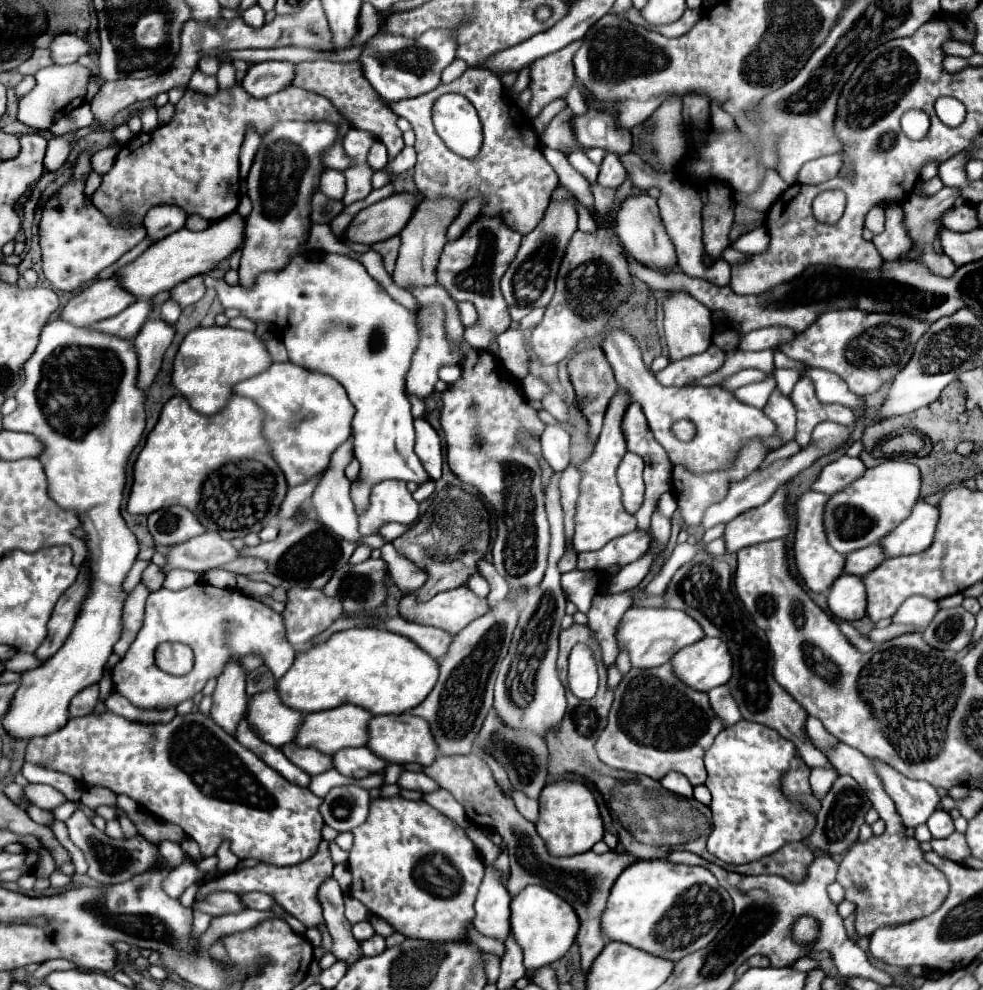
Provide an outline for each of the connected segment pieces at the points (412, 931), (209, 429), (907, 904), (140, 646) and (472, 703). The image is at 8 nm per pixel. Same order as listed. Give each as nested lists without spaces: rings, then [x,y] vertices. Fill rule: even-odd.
[[[397,795],[389,799],[373,799],[367,821],[351,833],[355,841],[349,853],[349,871],[353,875],[351,895],[355,899],[377,917],[391,923],[395,931],[405,937],[443,943],[469,939],[469,925],[475,915],[473,903],[485,875],[485,865],[471,839],[455,821],[441,815],[425,801],[407,801]]]
[[[183,395],[171,397],[155,429],[149,433],[145,449],[139,453],[133,467],[133,487],[127,503],[129,513],[153,513],[169,505],[183,505],[191,509],[207,531],[217,531],[223,539],[245,537],[247,533],[259,533],[265,525],[277,519],[277,511],[285,499],[287,483],[283,471],[277,467],[273,455],[269,455],[269,443],[261,435],[261,423],[265,413],[257,403],[247,397],[231,397],[227,407],[215,415],[201,415],[191,409]]]
[[[837,743],[825,755],[839,773],[845,773],[857,779],[857,783],[863,787],[873,807],[877,809],[879,817],[887,825],[881,837],[871,837],[865,843],[857,841],[843,855],[843,861],[837,871],[837,883],[841,883],[841,887],[845,889],[845,899],[855,905],[855,933],[859,937],[871,937],[873,931],[877,931],[879,927],[903,925],[937,911],[937,907],[941,907],[943,899],[949,895],[949,883],[945,875],[937,871],[937,867],[925,863],[925,851],[921,849],[919,841],[907,837],[905,825],[899,813],[895,811],[893,799],[885,793],[885,787],[881,783],[881,777],[875,771],[873,761],[861,755],[861,751],[845,743]],[[857,885],[863,885],[865,889],[859,891]]]
[[[199,581],[181,591],[159,589],[149,593],[145,603],[143,627],[137,639],[131,643],[125,657],[113,667],[113,685],[135,707],[165,709],[175,707],[185,699],[195,697],[211,677],[219,677],[225,661],[231,657],[243,657],[257,653],[265,659],[275,679],[285,675],[293,665],[295,647],[285,639],[281,615],[263,603],[241,595],[237,589],[219,589],[205,581]],[[159,643],[185,643],[195,653],[193,671],[177,677],[161,671],[155,663],[155,649]]]
[[[505,597],[503,603],[489,609],[481,619],[467,625],[461,635],[455,635],[449,653],[441,659],[437,685],[433,687],[429,697],[411,711],[413,715],[429,721],[443,755],[467,755],[473,751],[473,739],[477,737],[485,715],[493,707],[493,683],[503,653],[507,653],[509,649],[517,617],[519,605]]]

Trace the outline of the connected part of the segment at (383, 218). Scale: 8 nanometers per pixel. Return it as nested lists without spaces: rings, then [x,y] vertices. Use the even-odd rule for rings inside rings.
[[[393,193],[379,203],[363,209],[347,227],[347,241],[373,245],[401,233],[401,227],[413,217],[417,207],[417,195],[413,193]]]

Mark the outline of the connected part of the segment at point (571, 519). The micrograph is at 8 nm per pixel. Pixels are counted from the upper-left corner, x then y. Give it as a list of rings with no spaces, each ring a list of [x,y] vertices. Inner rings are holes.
[[[569,463],[559,481],[561,505],[565,509],[565,539],[567,541],[571,541],[573,529],[575,529],[575,507],[579,499],[579,483],[581,483],[581,475],[579,475],[577,465]]]

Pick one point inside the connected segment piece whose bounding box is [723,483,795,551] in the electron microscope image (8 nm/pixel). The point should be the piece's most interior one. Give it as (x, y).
(769, 521)

